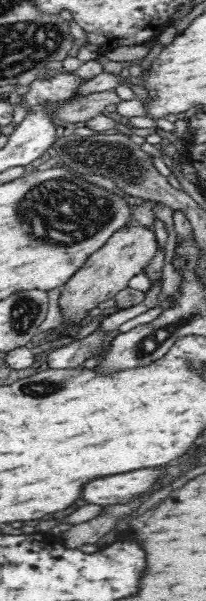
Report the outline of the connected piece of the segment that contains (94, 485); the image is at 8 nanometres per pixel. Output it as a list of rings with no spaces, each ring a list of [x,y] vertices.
[[[145,468],[117,476],[95,478],[83,486],[81,498],[89,504],[119,504],[127,502],[137,494],[153,490],[157,478],[161,478],[159,468]]]

